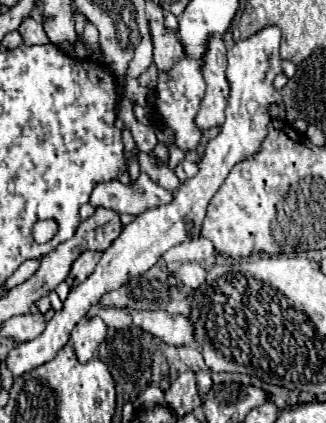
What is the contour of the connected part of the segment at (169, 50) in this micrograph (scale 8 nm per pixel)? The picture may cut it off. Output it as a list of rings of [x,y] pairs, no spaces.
[[[152,20],[150,34],[154,44],[154,64],[158,72],[170,72],[174,64],[184,58],[184,44],[178,40],[178,32],[164,26],[164,22]]]

